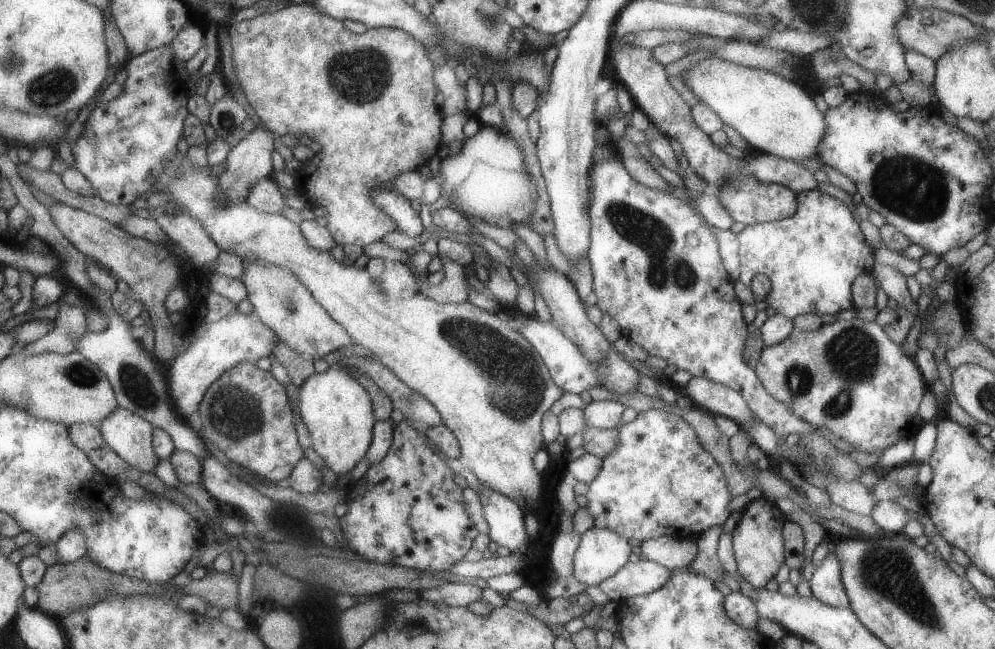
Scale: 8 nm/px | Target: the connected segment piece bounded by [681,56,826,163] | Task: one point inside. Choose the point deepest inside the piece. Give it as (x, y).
(777, 116)

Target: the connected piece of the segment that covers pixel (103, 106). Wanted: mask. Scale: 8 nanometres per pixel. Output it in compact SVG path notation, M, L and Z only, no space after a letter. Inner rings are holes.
M164 45L154 50L145 52L144 54L129 57L127 60L124 69L127 72L127 78L125 84L123 85L123 90L118 97L110 101L99 101L94 109L91 111L89 119L83 125L84 128L81 132L81 135L75 141L75 144L71 146L74 159L74 167L76 167L80 172L83 172L83 175L93 184L95 191L98 196L105 200L107 203L112 203L115 205L126 205L132 206L134 200L138 197L141 197L144 192L154 186L155 181L163 174L165 171L167 163L169 163L175 156L178 154L176 146L178 142L183 138L183 130L186 115L188 112L188 107L186 104L188 98L192 93L191 87L188 85L188 82L182 77L176 74L177 70L175 64L173 63L173 50L171 45Z

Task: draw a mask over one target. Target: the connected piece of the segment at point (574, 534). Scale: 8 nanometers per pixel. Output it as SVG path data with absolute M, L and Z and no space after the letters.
M575 529L571 532L558 532L552 542L552 550L550 550L550 563L553 570L562 578L573 576L573 560L576 549L581 541L581 534Z

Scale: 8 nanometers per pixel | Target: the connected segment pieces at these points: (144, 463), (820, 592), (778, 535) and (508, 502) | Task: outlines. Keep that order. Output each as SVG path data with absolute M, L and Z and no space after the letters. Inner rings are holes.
M118 405L111 415L98 421L96 426L102 433L103 439L110 448L114 449L129 465L142 472L154 472L160 458L154 452L153 430L155 429L148 420L131 410Z
M830 551L822 564L817 566L809 582L813 596L829 607L851 606L841 579L841 566L836 555Z
M766 495L752 499L742 509L738 526L733 530L733 569L740 580L744 580L757 589L764 588L769 580L775 578L776 573L785 562L785 544L783 526L785 514Z
M484 487L480 500L489 524L489 537L511 553L520 553L532 546L524 523L526 512L511 498Z

